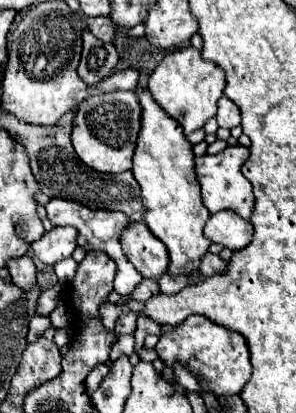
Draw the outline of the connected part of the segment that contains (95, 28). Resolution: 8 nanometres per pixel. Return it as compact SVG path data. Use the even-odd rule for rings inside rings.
M100 16L100 18L88 18L88 30L102 42L112 42L114 40L114 32L116 26L108 16Z

